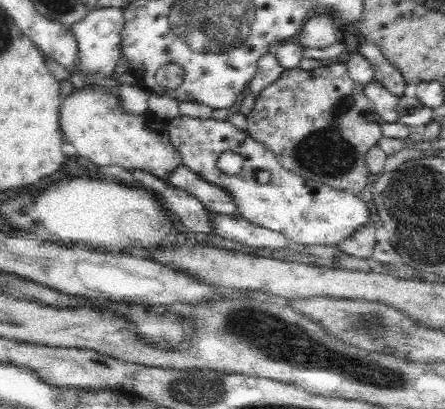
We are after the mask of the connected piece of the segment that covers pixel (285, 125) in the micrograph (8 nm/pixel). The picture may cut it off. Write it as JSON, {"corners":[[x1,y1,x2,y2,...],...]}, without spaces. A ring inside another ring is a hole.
{"corners":[[333,63,313,71,291,69,281,73,281,77,265,87,253,103,253,109,247,115,247,133,271,149,285,169,303,177,305,181,317,181,321,185,331,185,339,191,359,195,371,179,367,153,383,137,383,121,377,121,373,101,365,97,363,87,351,77,347,65]]}

